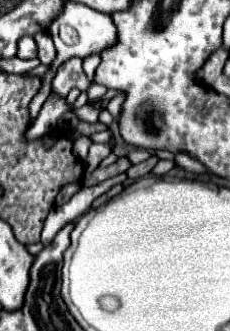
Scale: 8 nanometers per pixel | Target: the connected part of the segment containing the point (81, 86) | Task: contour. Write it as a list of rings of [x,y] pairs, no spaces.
[[[73,57],[69,61],[65,61],[59,71],[57,77],[53,79],[53,87],[51,93],[65,99],[69,95],[71,89],[79,89],[79,91],[86,91],[90,85],[85,71],[83,71],[83,61],[79,57]]]

